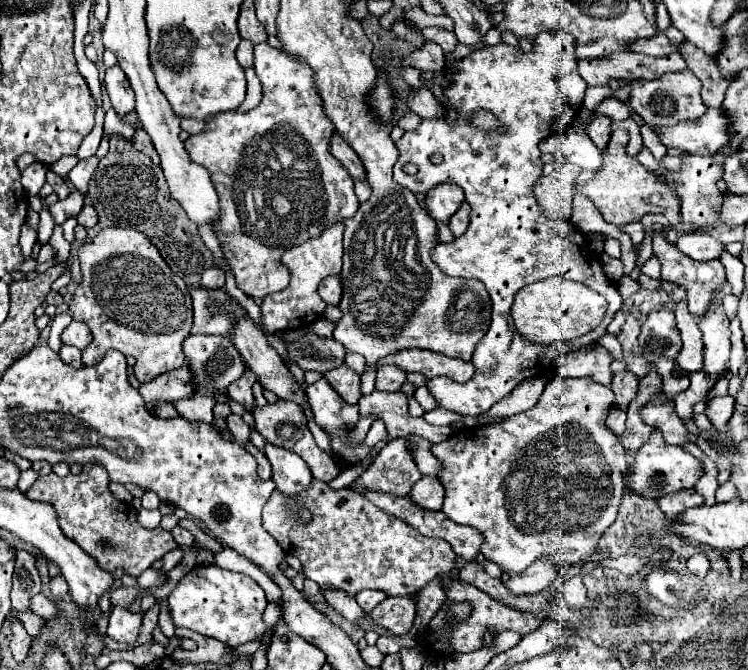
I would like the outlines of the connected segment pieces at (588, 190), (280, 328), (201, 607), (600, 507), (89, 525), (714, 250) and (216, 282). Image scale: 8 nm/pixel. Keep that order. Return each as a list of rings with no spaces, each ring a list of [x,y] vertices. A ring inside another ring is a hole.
[[[617,128],[611,134],[611,142],[603,152],[603,166],[595,172],[595,176],[589,182],[577,184],[577,190],[587,196],[605,222],[623,226],[629,222],[639,222],[645,214],[663,214],[671,224],[679,224],[679,198],[669,192],[669,188],[657,180],[645,166],[641,166],[635,158],[627,154],[627,142],[629,134],[625,128]]]
[[[343,222],[325,228],[317,238],[309,238],[309,242],[305,242],[305,244],[297,244],[297,246],[285,250],[285,254],[281,256],[281,262],[291,272],[291,282],[285,290],[273,292],[263,298],[261,324],[263,324],[265,332],[277,334],[277,332],[285,332],[287,328],[291,328],[291,330],[307,328],[311,322],[315,322],[317,318],[323,316],[327,304],[317,294],[317,286],[325,276],[341,272],[341,256],[343,256],[341,240],[343,240]]]
[[[195,566],[169,594],[169,606],[175,626],[201,632],[225,646],[241,646],[245,642],[259,640],[265,632],[261,616],[267,600],[263,588],[253,578],[219,566]]]
[[[555,376],[551,382],[547,382],[539,402],[531,410],[515,414],[515,416],[509,416],[509,418],[505,418],[499,424],[479,426],[473,432],[471,432],[471,428],[463,428],[459,432],[453,432],[449,436],[449,440],[433,444],[433,454],[437,456],[437,460],[441,460],[441,484],[445,486],[445,502],[443,502],[441,510],[453,522],[477,528],[485,536],[485,544],[481,546],[481,554],[487,556],[489,560],[495,560],[499,566],[505,566],[505,570],[509,570],[511,574],[523,572],[529,564],[533,564],[541,556],[549,556],[553,560],[553,564],[559,568],[559,574],[565,574],[571,566],[583,564],[597,550],[597,544],[599,544],[599,538],[603,536],[603,532],[615,522],[617,510],[621,506],[623,490],[625,490],[625,474],[627,474],[625,448],[621,446],[621,440],[605,426],[607,408],[609,408],[609,404],[613,400],[615,400],[613,390],[603,386],[603,384],[599,384],[599,382],[595,382],[589,376],[585,376],[585,378]]]
[[[85,464],[79,476],[69,474],[65,478],[59,478],[55,472],[39,476],[35,484],[25,492],[25,496],[31,500],[49,502],[57,512],[61,532],[69,540],[79,544],[85,554],[93,556],[99,568],[107,572],[121,568],[125,574],[137,578],[155,560],[163,558],[163,554],[177,548],[173,536],[161,526],[153,530],[143,528],[137,522],[137,510],[135,520],[131,520],[129,506],[109,492],[109,476],[99,464]]]
[[[691,232],[679,238],[679,250],[689,254],[695,260],[713,260],[719,258],[723,244],[709,236],[707,232]]]
[[[207,268],[201,276],[201,288],[213,290],[213,288],[223,288],[225,286],[225,274],[219,268]]]

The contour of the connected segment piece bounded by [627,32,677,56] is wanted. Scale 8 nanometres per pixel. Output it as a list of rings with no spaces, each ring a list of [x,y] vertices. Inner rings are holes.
[[[657,34],[653,38],[645,38],[645,40],[635,40],[633,44],[629,44],[627,48],[629,52],[641,52],[641,54],[647,54],[647,56],[667,56],[671,54],[673,50],[677,50],[675,46],[671,46],[671,42],[667,40],[665,34]]]

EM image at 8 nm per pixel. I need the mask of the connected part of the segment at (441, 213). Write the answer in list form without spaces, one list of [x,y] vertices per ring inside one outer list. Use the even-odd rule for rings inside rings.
[[[451,182],[437,184],[437,188],[431,188],[425,198],[425,206],[437,222],[447,222],[459,210],[461,204],[463,204],[463,192],[457,184]]]

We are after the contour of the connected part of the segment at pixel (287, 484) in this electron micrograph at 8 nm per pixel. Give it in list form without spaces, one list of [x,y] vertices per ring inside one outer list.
[[[265,442],[265,456],[273,466],[271,480],[277,484],[277,490],[289,496],[297,496],[309,486],[313,478],[311,470],[295,452]]]

